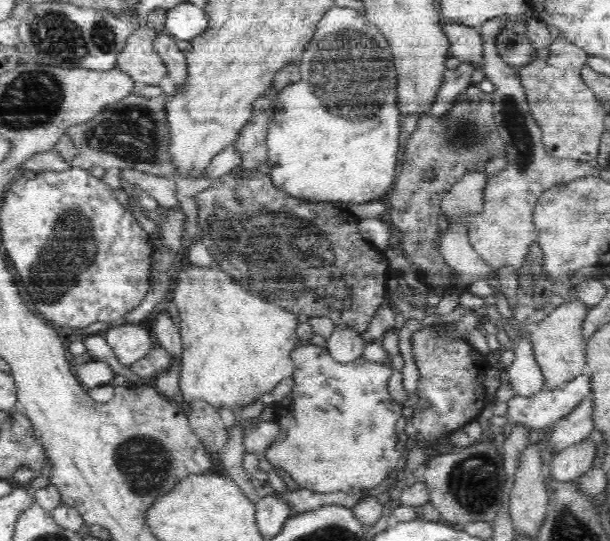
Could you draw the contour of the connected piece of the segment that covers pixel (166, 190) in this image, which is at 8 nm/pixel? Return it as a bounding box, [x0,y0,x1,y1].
[119,170,179,209]

